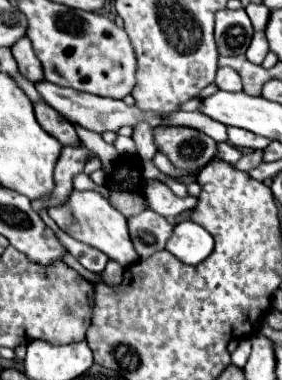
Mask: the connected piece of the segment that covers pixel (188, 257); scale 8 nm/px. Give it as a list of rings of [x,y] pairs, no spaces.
[[[182,221],[174,227],[172,237],[166,241],[166,249],[186,265],[198,265],[214,247],[212,235],[208,235],[198,223]]]

